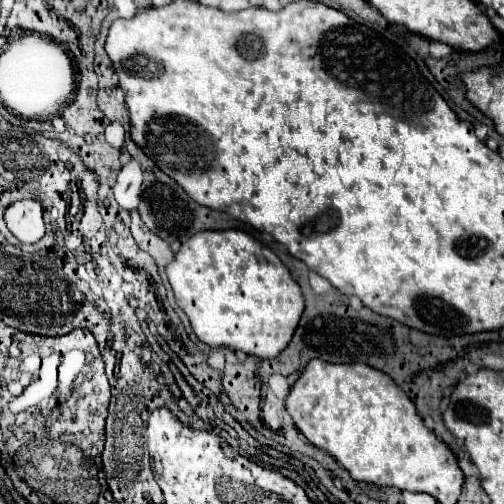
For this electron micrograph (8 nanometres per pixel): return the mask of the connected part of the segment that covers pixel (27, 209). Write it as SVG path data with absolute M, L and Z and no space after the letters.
M17 200L5 210L7 228L27 244L35 244L45 234L41 204L37 200Z

